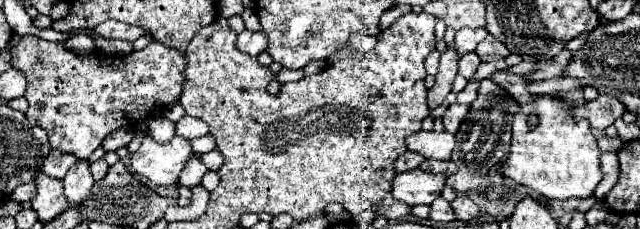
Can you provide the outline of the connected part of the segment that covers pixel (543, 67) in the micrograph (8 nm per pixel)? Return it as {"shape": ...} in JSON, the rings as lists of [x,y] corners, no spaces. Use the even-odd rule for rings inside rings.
{"shape":[[[563,49],[557,57],[549,59],[549,61],[539,61],[537,71],[529,75],[529,79],[553,79],[559,77],[565,71],[565,65],[569,65],[569,57],[573,57],[573,51]]]}

